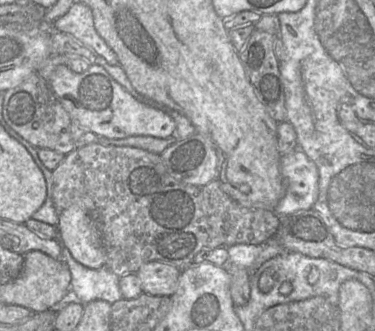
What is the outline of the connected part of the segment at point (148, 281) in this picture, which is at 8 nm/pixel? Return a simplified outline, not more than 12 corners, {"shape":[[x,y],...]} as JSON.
{"shape":[[151,261],[135,274],[145,294],[171,297],[181,269]]}

